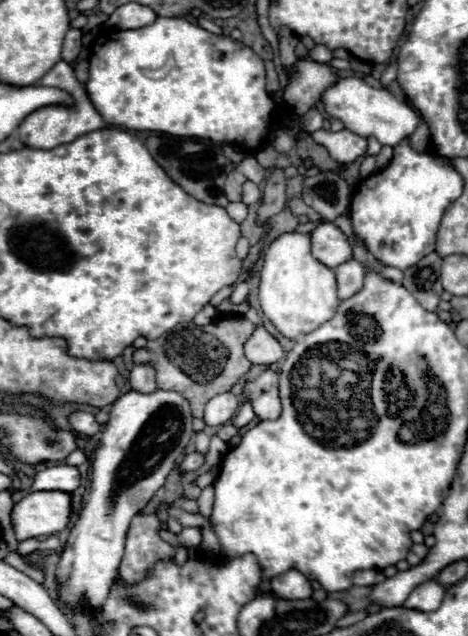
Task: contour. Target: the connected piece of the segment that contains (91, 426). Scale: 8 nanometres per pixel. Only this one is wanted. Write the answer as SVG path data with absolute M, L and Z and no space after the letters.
M75 412L75 414L71 414L69 422L75 432L85 434L85 436L95 436L101 430L101 424L95 420L95 416L91 412Z

